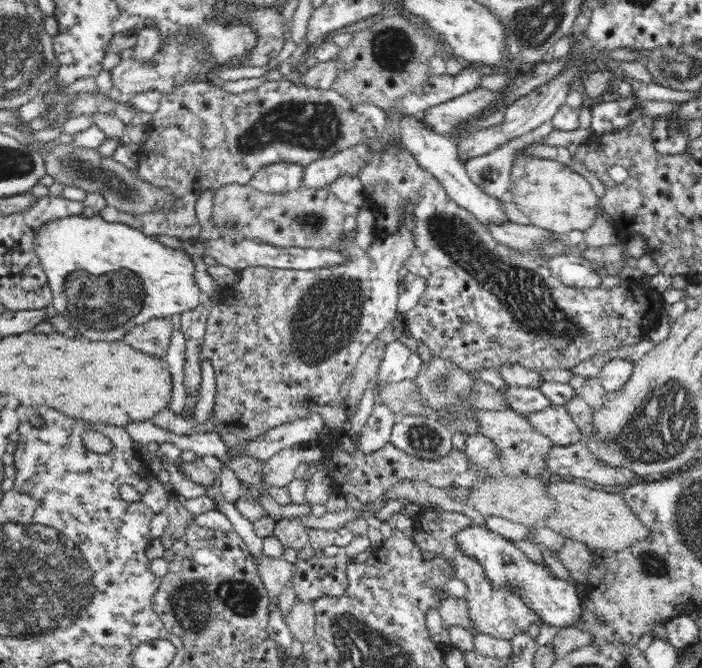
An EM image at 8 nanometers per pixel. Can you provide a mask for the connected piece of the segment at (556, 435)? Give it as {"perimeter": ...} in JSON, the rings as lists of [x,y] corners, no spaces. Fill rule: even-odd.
{"perimeter":[[[550,405],[544,410],[527,413],[526,419],[556,446],[568,446],[583,441],[581,430],[572,420],[565,405]]]}

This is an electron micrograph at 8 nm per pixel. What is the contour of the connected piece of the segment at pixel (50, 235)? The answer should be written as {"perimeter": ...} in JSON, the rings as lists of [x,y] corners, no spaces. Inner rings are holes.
{"perimeter":[[[74,212],[73,216],[48,222],[36,232],[35,250],[52,289],[52,306],[79,336],[88,340],[119,341],[134,326],[152,318],[181,316],[200,305],[201,290],[194,280],[195,259],[183,250],[167,248],[140,230],[106,222],[100,214],[84,218]]]}

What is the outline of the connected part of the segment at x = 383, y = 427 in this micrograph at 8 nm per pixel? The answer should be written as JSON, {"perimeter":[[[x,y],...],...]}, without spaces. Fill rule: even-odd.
{"perimeter":[[[378,401],[373,406],[372,414],[362,426],[354,445],[357,450],[368,454],[384,448],[391,440],[391,432],[396,422],[394,413],[383,402]]]}

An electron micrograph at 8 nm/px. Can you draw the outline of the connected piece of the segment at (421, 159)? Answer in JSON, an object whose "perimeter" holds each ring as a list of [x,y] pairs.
{"perimeter":[[[405,115],[399,122],[400,138],[403,148],[408,149],[418,165],[424,170],[428,170],[444,186],[448,197],[461,208],[468,210],[481,224],[500,225],[510,222],[505,214],[503,203],[500,199],[493,198],[485,194],[467,174],[465,162],[460,159],[456,143],[449,135],[438,134],[432,130],[421,117]]]}

